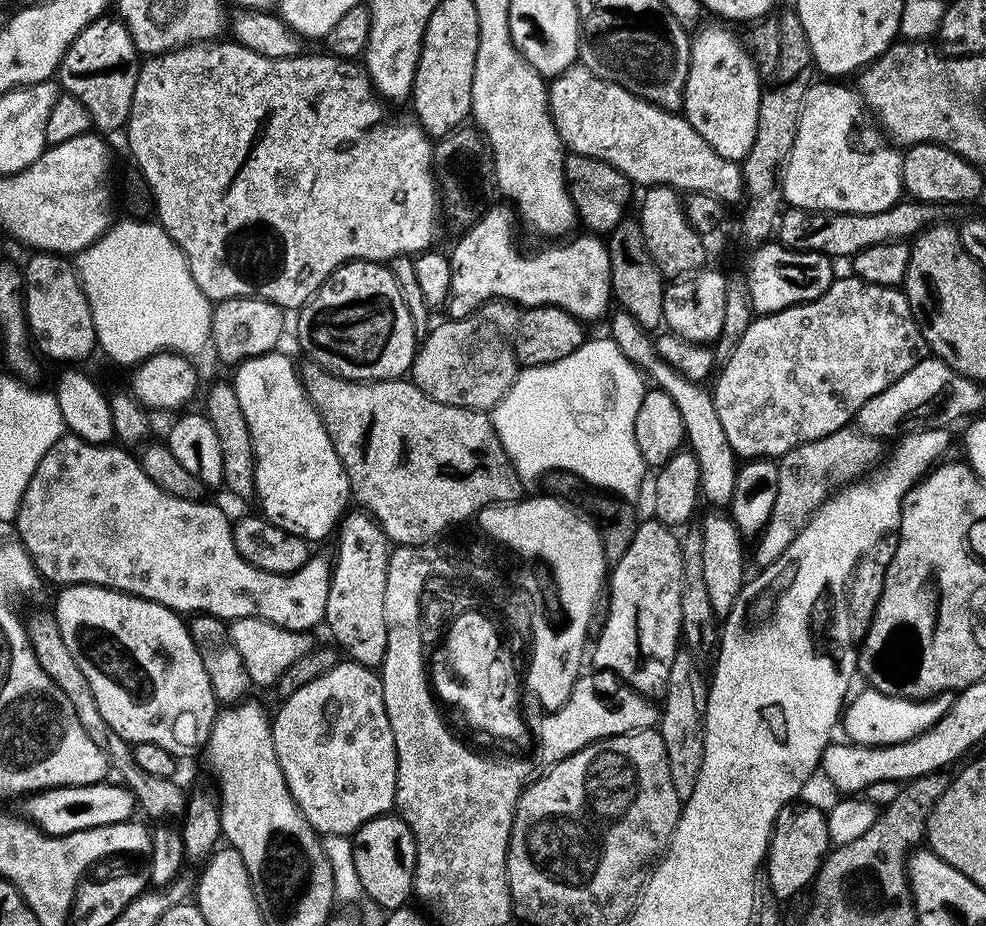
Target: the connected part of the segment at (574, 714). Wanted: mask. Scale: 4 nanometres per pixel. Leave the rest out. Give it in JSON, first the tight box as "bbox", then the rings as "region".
{"bbox":[536,671,660,769],"region":[[[585,671],[578,677],[570,698],[566,698],[562,707],[553,712],[544,712],[537,722],[536,760],[541,764],[541,769],[550,769],[570,758],[570,754],[578,754],[599,740],[657,727],[660,708],[655,699],[636,692],[613,672],[591,671]]]}

